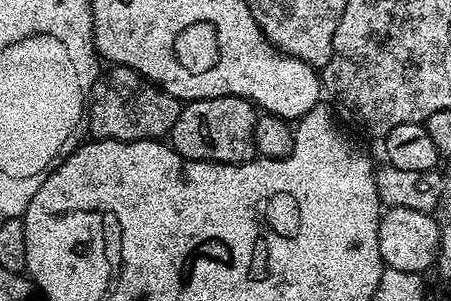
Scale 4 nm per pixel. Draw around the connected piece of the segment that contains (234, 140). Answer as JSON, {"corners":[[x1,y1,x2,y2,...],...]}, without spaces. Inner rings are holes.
{"corners":[[226,95,184,102,169,136,170,146,193,161,249,163,256,158,255,120,257,108,247,99]]}

